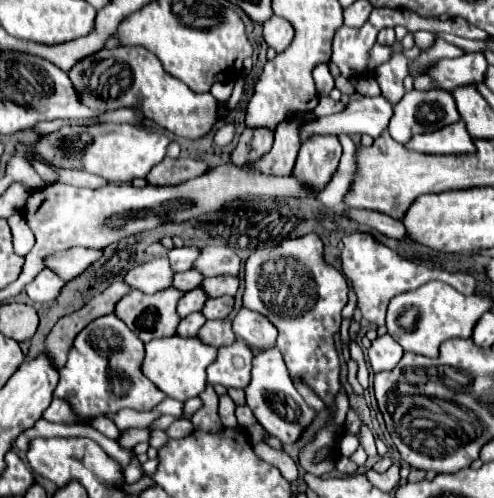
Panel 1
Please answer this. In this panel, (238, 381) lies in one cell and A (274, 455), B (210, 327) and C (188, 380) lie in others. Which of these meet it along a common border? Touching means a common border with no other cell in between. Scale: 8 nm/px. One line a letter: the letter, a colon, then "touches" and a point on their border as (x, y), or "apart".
A: apart
B: touches (227, 345)
C: touches (209, 364)

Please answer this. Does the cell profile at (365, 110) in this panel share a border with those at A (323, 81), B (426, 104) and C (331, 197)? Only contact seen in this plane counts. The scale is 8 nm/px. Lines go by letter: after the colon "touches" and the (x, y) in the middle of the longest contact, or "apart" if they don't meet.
A: apart
B: touches (391, 117)
C: touches (347, 135)

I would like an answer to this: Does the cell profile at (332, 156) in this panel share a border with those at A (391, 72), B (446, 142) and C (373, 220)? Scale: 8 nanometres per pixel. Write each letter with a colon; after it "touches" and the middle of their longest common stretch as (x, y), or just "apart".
A: apart
B: apart
C: apart

